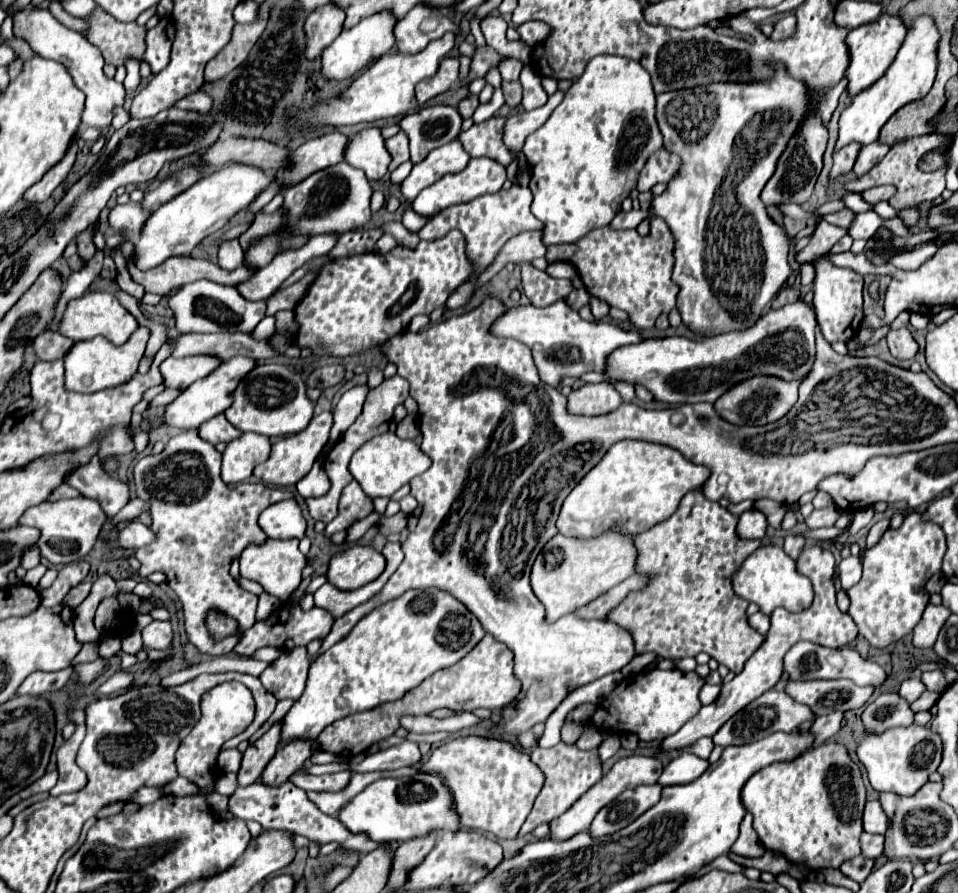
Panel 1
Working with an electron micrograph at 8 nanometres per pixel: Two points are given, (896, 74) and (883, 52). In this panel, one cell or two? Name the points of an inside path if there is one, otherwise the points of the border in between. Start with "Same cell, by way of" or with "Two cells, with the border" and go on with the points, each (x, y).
Two cells, with the border (871, 86), (875, 81), (881, 79), (885, 71), (889, 69), (890, 64), (894, 61), (894, 56), (897, 56), (898, 48), (901, 48), (905, 35)

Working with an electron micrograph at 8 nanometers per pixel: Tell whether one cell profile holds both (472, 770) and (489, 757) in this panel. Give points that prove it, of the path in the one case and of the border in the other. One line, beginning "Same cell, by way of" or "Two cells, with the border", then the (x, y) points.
Same cell, by way of (475, 772)

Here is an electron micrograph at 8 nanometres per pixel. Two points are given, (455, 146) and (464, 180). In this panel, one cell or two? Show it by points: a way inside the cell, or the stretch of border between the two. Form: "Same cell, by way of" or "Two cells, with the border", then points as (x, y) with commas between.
Two cells, with the border (413, 202), (421, 191), (439, 181), (441, 177), (463, 171), (472, 158)

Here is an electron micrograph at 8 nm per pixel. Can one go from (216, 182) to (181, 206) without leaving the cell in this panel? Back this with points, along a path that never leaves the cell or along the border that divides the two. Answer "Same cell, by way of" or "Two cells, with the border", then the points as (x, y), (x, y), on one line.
Same cell, by way of (197, 192)

